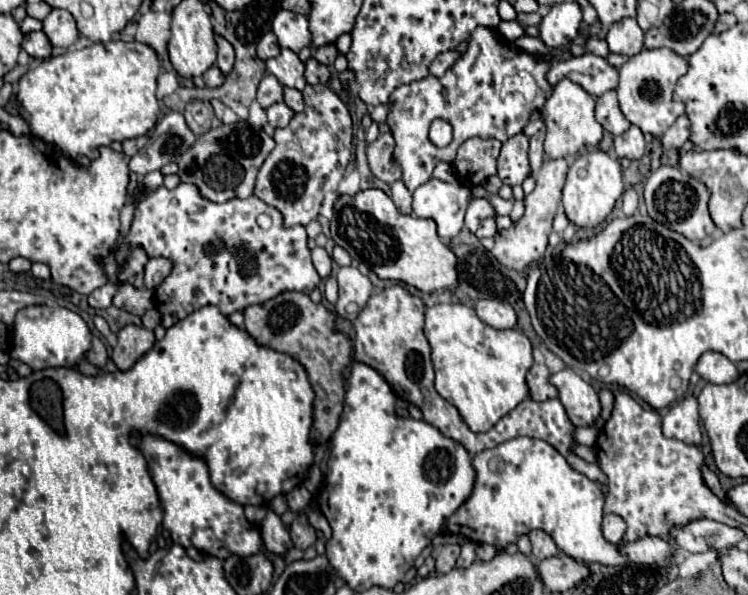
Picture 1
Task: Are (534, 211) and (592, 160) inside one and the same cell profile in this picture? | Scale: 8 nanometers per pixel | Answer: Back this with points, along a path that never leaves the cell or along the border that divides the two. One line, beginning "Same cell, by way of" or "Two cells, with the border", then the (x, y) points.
Two cells, with the border (561, 205), (562, 190), (566, 181), (566, 176), (570, 167), (571, 159)

